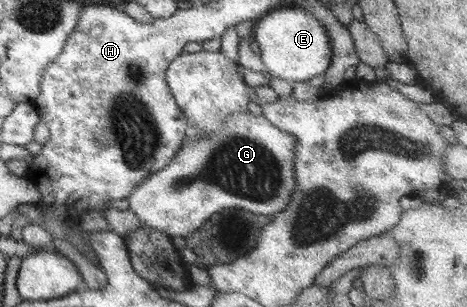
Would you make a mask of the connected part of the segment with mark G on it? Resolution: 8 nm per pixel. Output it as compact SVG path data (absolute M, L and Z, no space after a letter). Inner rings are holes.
M243 111L229 114L225 126L217 132L201 136L189 134L170 164L145 178L145 182L128 196L127 208L149 227L171 237L178 235L187 238L204 220L222 208L244 208L264 216L278 214L288 206L294 191L295 138L268 122L266 117Z

